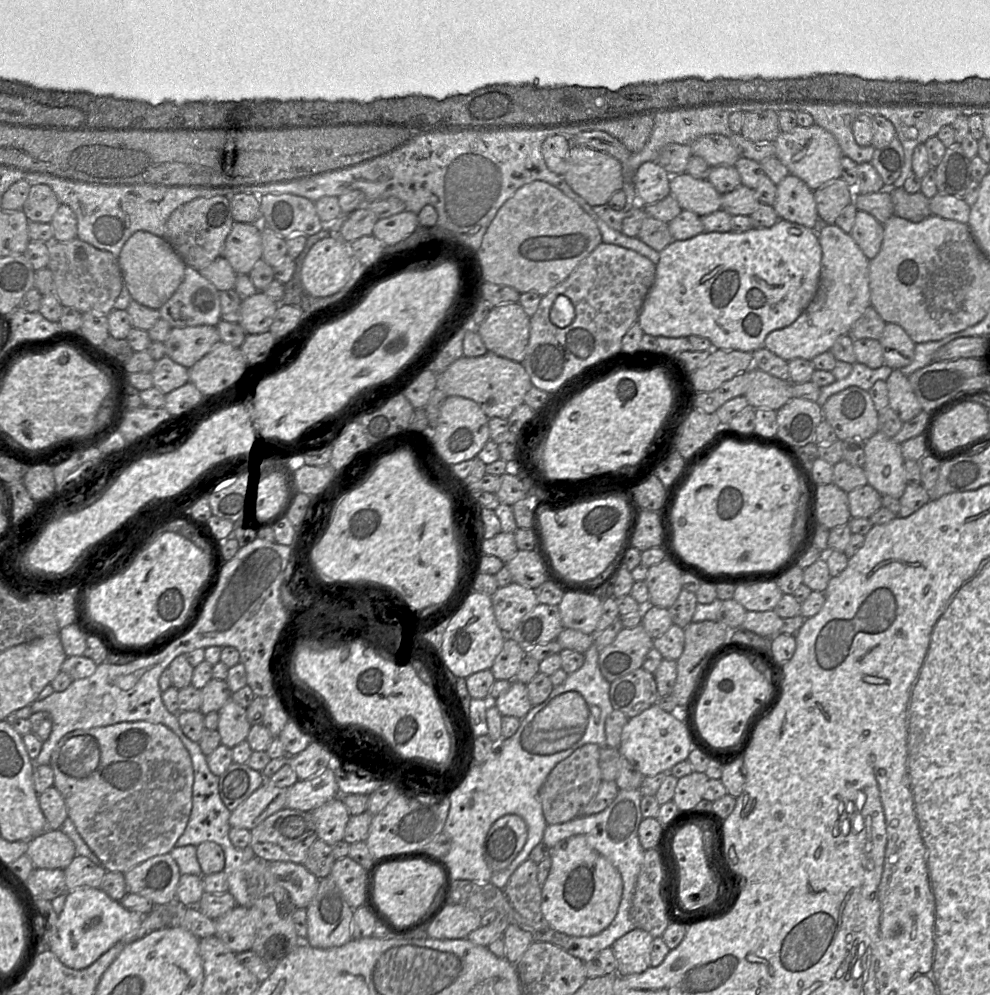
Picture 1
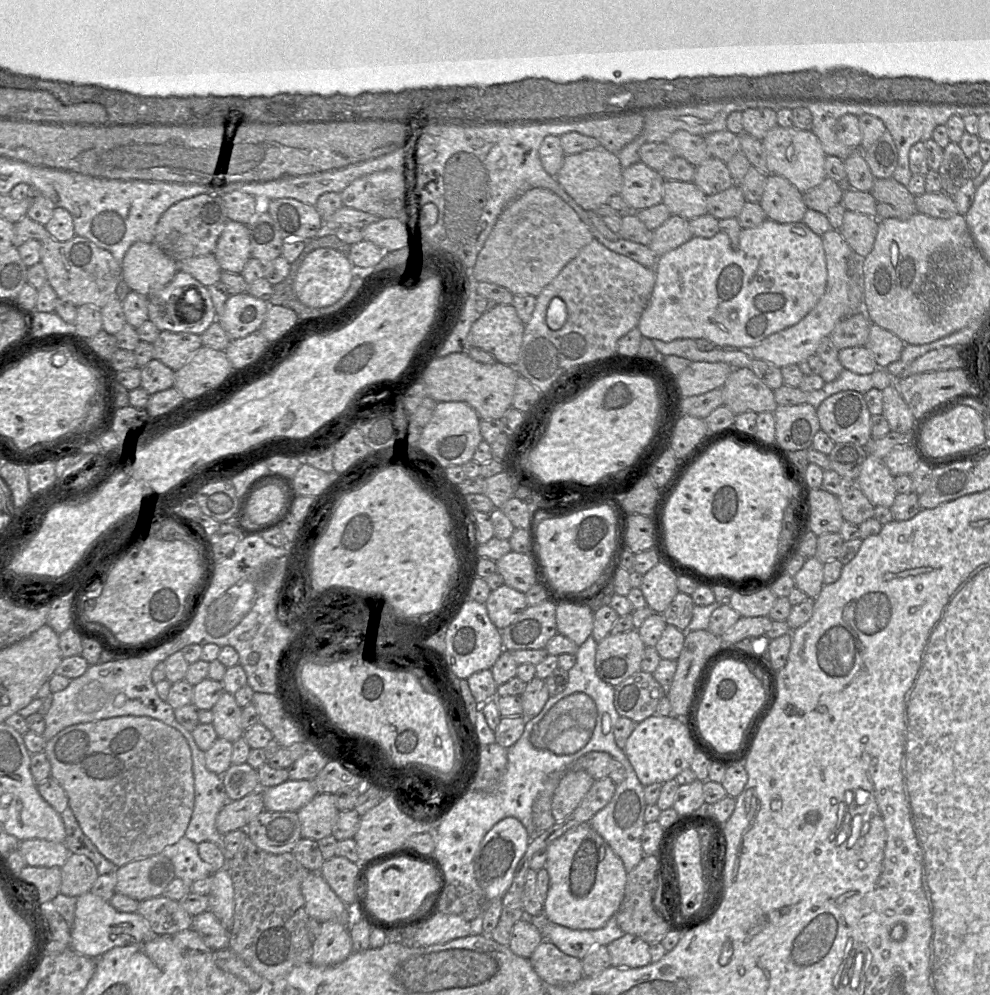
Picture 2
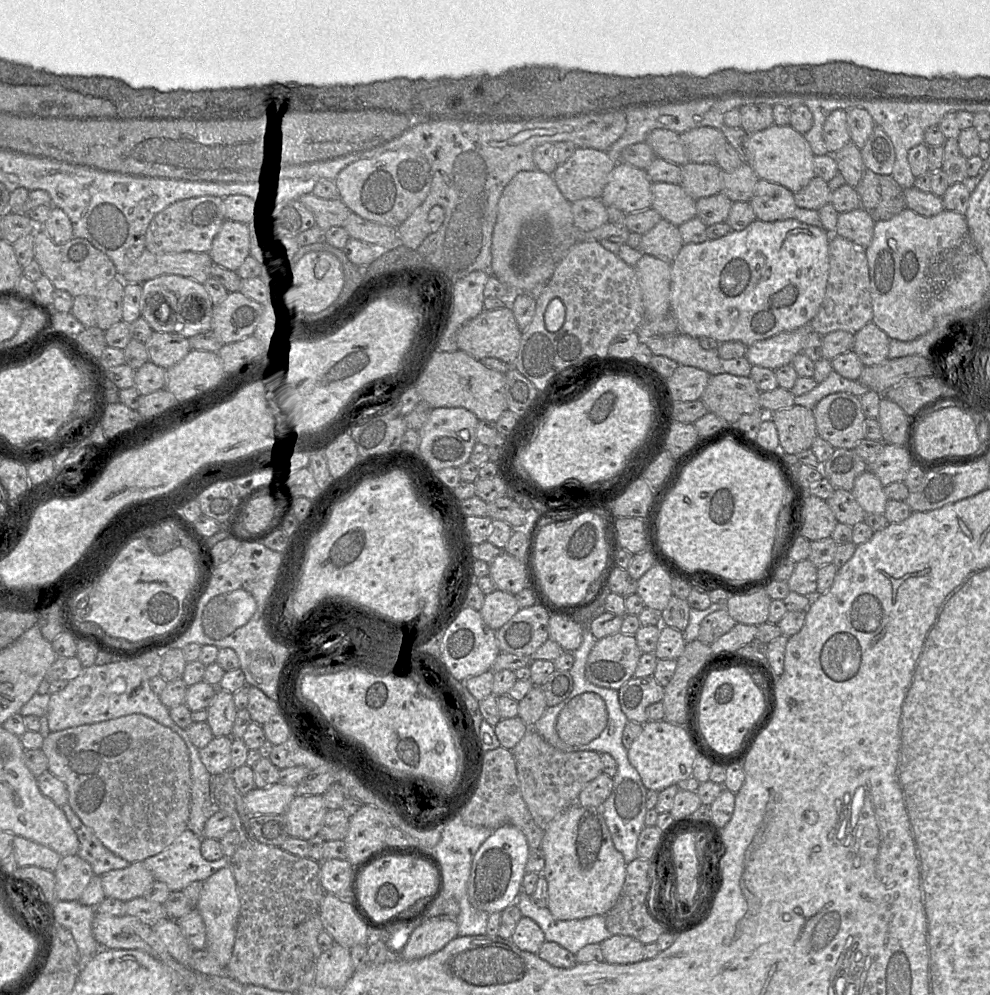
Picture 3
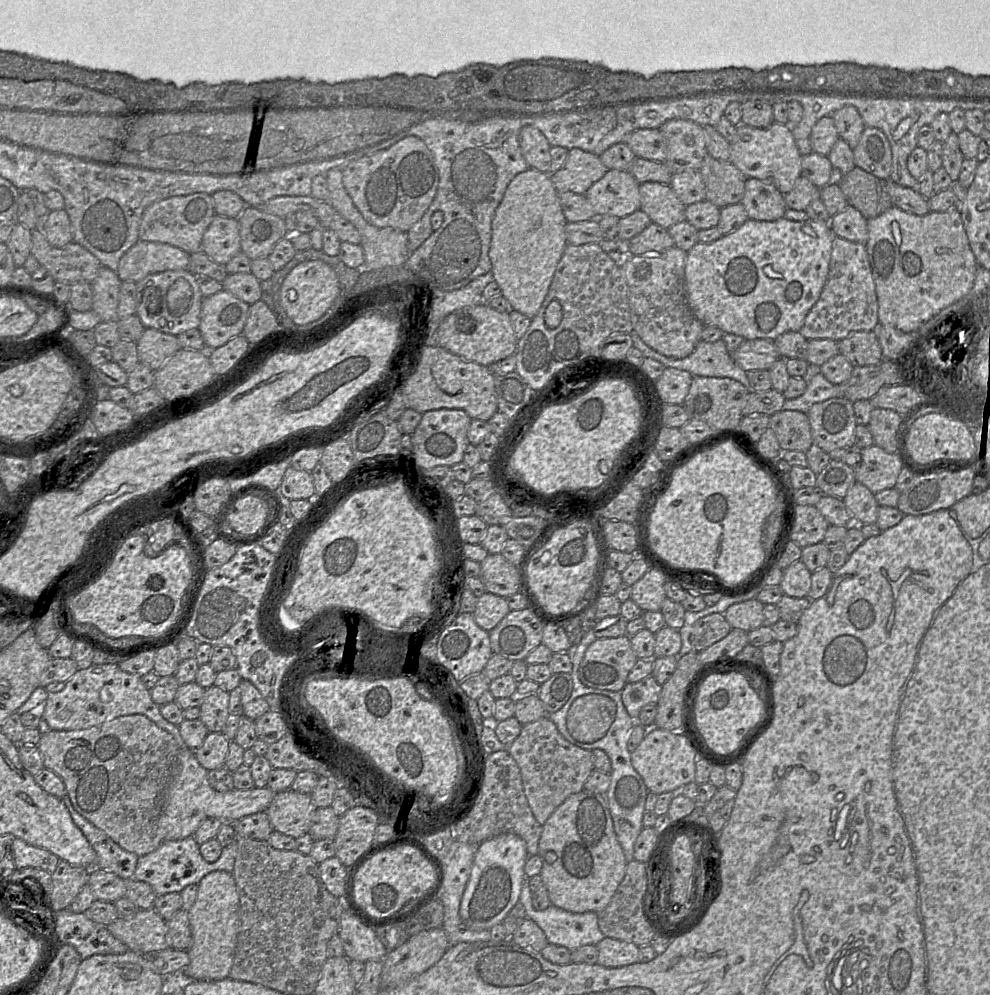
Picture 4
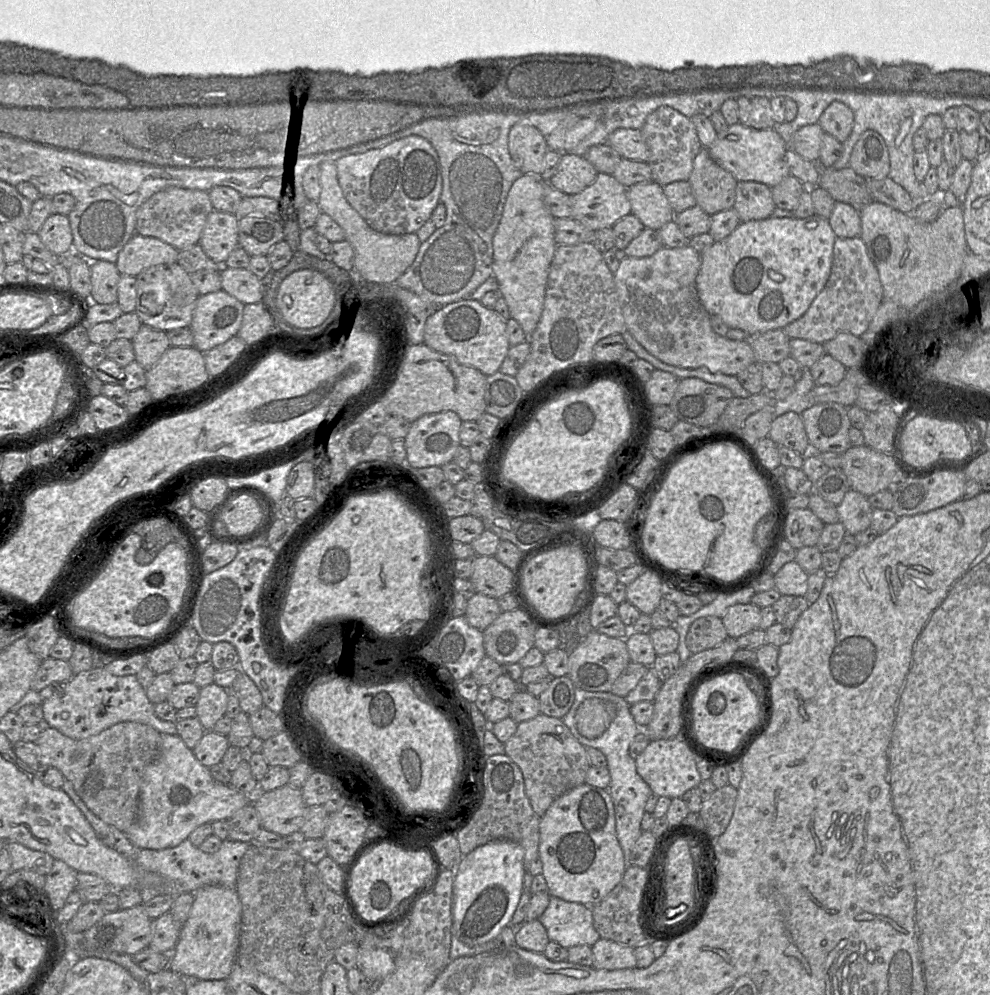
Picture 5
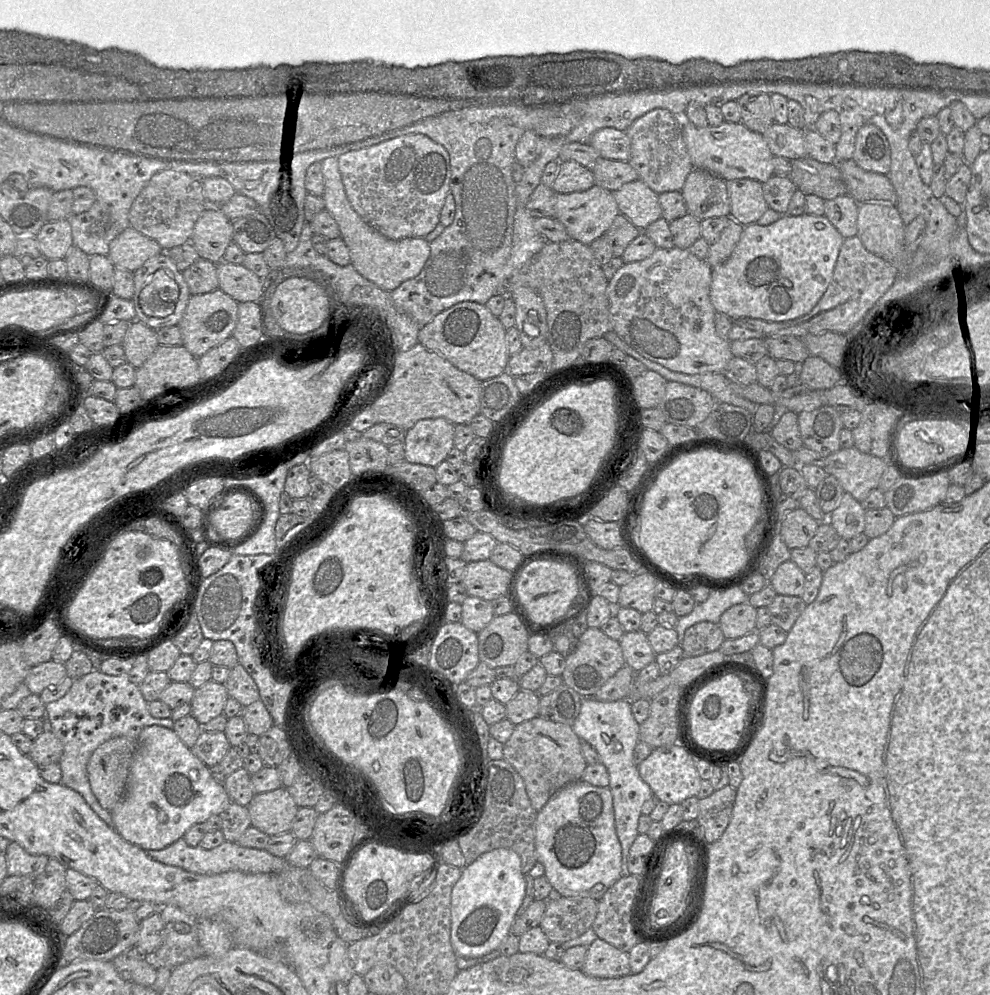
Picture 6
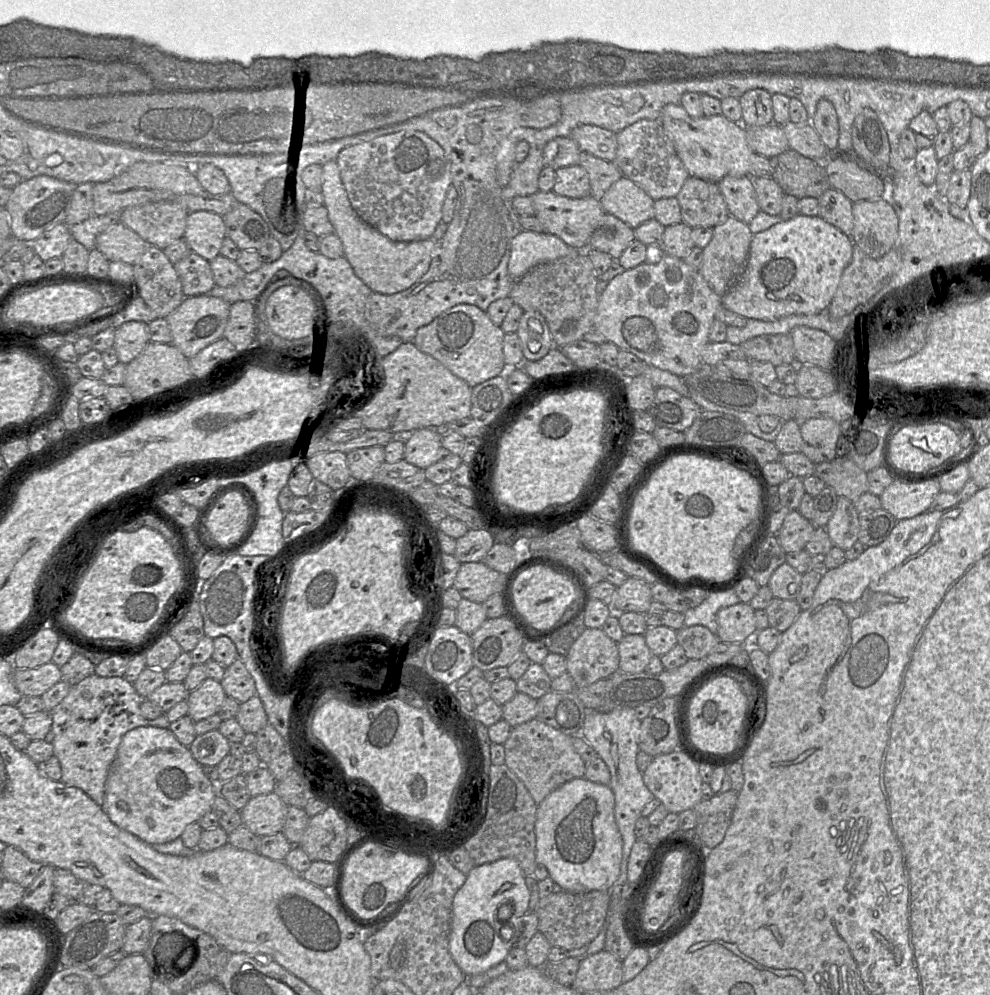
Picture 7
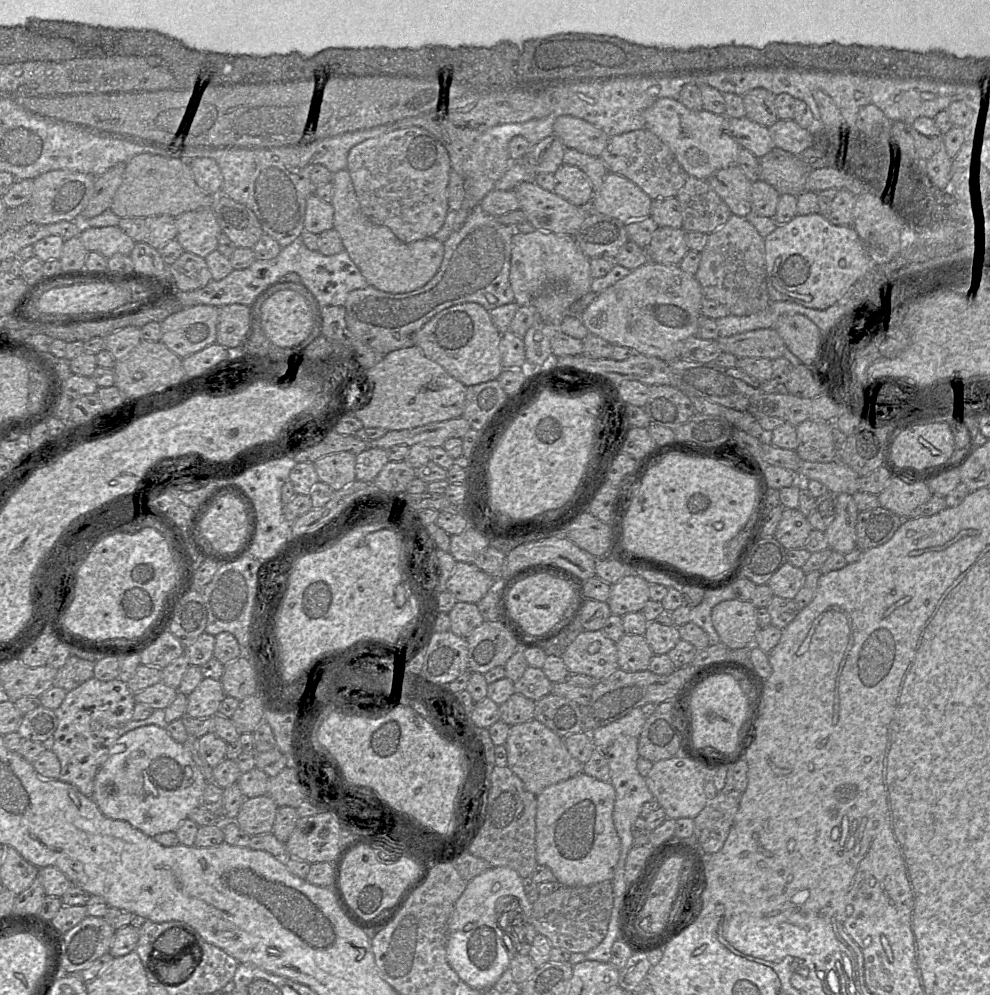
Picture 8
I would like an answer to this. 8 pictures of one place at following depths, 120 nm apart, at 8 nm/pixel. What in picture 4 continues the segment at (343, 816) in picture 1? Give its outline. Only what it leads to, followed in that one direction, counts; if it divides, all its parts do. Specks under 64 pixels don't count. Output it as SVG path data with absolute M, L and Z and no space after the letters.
M287 789L275 794L265 812L274 831L296 839L308 833L316 809L310 794Z

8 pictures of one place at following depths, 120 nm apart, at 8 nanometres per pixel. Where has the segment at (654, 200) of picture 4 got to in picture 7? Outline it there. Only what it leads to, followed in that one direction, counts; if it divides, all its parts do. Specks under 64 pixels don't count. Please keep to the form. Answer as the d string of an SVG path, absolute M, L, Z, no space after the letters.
M626 176L614 182L599 202L606 213L616 216L633 229L655 217L654 199Z

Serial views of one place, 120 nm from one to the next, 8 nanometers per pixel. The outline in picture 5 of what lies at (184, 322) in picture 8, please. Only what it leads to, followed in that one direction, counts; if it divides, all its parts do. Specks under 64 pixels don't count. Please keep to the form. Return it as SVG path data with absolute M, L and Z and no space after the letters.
M222 289L199 295L189 328L194 347L205 353L237 335L244 304Z

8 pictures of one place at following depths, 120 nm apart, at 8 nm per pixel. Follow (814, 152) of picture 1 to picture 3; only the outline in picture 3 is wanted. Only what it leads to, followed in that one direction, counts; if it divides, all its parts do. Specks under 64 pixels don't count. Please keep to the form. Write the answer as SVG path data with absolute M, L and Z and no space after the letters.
M773 124L748 137L746 163L760 179L779 184L792 193L803 189L815 177L814 157L806 138L790 125Z

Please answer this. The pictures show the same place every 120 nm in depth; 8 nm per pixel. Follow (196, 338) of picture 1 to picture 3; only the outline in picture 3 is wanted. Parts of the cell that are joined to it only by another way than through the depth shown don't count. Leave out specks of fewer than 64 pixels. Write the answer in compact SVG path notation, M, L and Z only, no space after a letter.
M153 331L145 345L149 361L165 369L176 364L191 350L188 338L170 332Z

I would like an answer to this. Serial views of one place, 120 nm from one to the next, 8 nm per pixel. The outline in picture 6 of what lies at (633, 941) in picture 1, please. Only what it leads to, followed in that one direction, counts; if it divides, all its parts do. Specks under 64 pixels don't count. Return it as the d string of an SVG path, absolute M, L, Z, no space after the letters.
M597 938L588 947L582 970L597 978L617 978L631 974L629 954Z

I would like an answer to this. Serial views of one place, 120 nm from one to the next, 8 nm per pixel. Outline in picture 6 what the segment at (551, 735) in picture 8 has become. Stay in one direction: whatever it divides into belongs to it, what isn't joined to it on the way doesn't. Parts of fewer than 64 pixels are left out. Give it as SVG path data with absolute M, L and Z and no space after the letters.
M539 715L515 725L512 735L504 743L503 756L523 778L526 793L536 811L540 811L550 797L562 787L582 779L588 764L583 756L581 744L582 740L573 731L572 725L557 723Z

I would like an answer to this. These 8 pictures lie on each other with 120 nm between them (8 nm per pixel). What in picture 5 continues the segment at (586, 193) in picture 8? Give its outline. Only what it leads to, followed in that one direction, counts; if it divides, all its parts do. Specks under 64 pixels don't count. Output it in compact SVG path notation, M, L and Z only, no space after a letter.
M562 153L558 170L549 183L567 195L575 195L591 185L597 175L596 168L584 156Z

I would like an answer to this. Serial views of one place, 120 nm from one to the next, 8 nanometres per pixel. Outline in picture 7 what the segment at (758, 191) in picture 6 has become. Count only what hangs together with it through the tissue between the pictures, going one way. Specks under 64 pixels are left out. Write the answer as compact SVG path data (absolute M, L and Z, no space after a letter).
M726 176L718 182L726 201L729 216L749 224L760 211L753 178L749 176Z

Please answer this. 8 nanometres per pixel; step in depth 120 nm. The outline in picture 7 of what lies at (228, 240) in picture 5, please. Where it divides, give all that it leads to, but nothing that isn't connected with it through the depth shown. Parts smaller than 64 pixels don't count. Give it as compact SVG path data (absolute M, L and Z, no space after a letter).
M206 210L188 213L183 239L191 252L210 261L219 254L225 236L221 215Z

